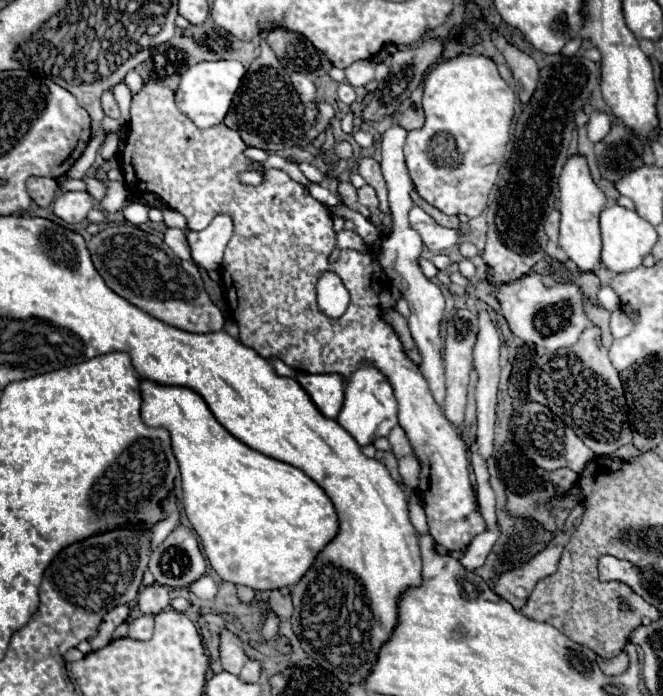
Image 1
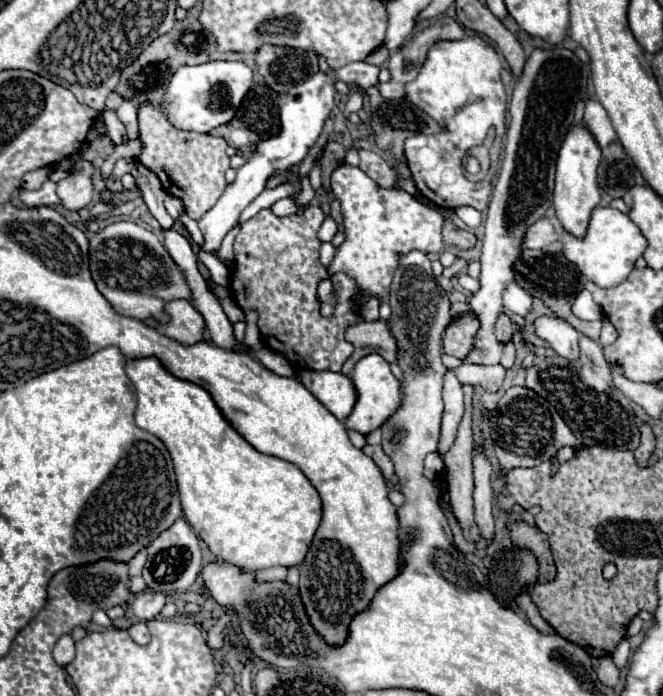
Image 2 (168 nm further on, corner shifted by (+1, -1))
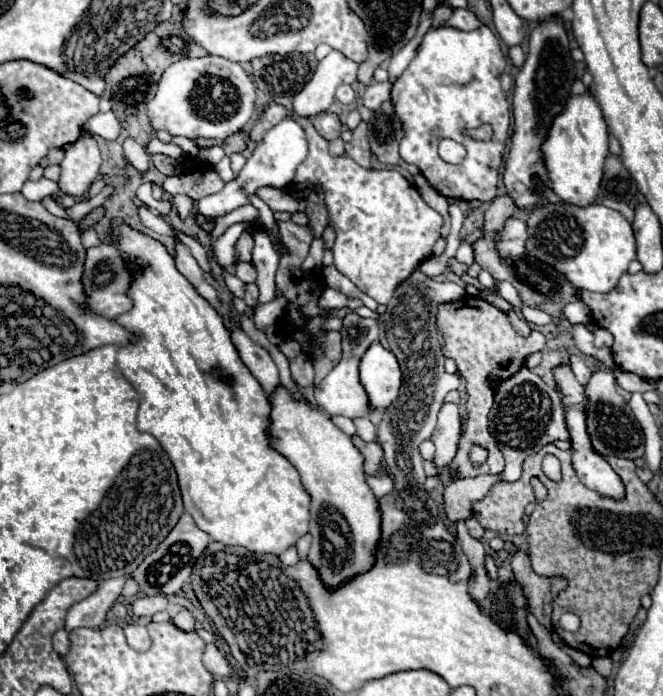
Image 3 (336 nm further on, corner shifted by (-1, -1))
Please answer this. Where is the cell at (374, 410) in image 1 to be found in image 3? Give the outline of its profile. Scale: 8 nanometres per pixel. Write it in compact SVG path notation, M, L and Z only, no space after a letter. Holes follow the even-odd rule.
M378 341L372 343L360 361L360 381L372 407L390 407L402 385L402 373L394 353Z

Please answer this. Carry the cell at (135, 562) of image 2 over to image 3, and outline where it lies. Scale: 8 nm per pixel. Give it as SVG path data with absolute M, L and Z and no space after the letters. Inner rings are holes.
M118 577L118 579L106 579L100 581L96 591L90 593L86 599L74 603L68 613L66 613L66 631L78 629L78 627L98 627L104 623L108 609L114 605L114 601L120 597L122 593L122 585L124 585L126 577Z

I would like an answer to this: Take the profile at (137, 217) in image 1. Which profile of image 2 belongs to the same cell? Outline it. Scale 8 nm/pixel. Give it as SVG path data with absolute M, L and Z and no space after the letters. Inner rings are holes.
M168 195L168 197L166 197L164 206L166 211L170 213L170 217L174 217L174 219L178 219L178 217L180 217L180 213L184 213L184 205L182 205L182 201L180 201L180 199L176 199L176 197L172 197L172 195Z

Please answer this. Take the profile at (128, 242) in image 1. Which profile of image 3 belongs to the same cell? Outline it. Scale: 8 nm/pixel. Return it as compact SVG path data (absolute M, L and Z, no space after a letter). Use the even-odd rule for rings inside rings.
M102 243L98 247L92 247L86 251L86 263L84 263L84 275L82 275L82 285L84 285L84 295L86 295L86 307L100 317L114 319L126 311L132 309L132 301L126 295L126 289L132 281L132 263L124 263L120 257L120 251L116 245Z

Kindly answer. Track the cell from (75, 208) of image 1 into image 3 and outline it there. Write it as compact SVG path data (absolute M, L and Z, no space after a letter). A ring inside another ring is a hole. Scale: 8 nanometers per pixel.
M80 127L80 137L74 143L64 145L62 149L64 149L64 159L60 163L62 175L58 185L62 193L84 197L90 183L100 175L102 155L98 143L84 127Z

